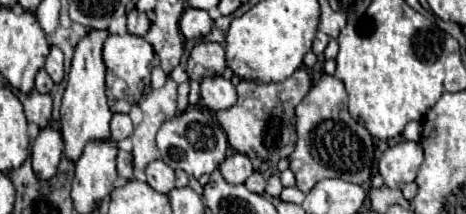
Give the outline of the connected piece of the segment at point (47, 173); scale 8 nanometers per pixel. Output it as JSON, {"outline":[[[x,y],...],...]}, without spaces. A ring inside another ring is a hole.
{"outline":[[[56,122],[46,124],[32,146],[32,168],[38,178],[48,180],[50,176],[54,176],[58,162],[62,158],[62,150],[64,150],[64,140],[60,128],[56,126]]]}

